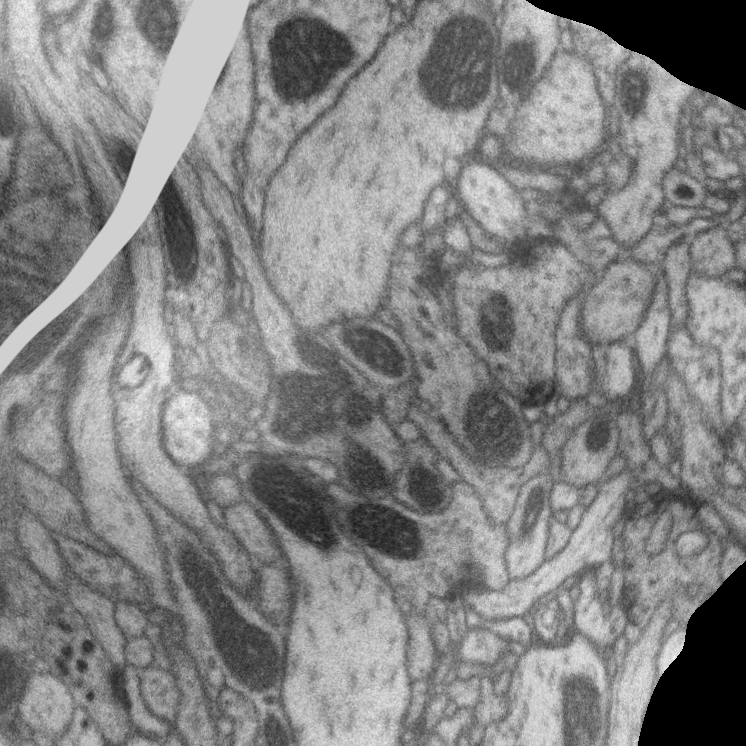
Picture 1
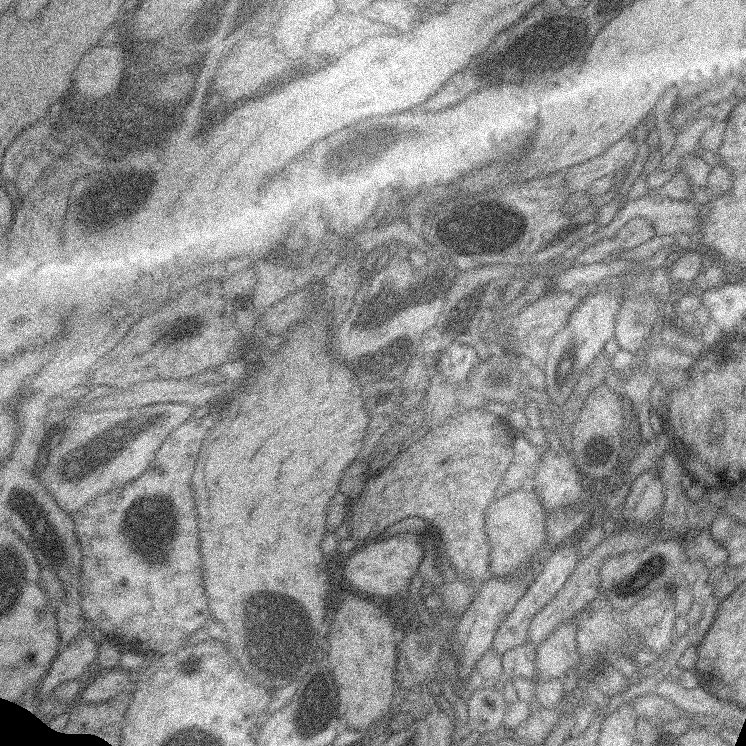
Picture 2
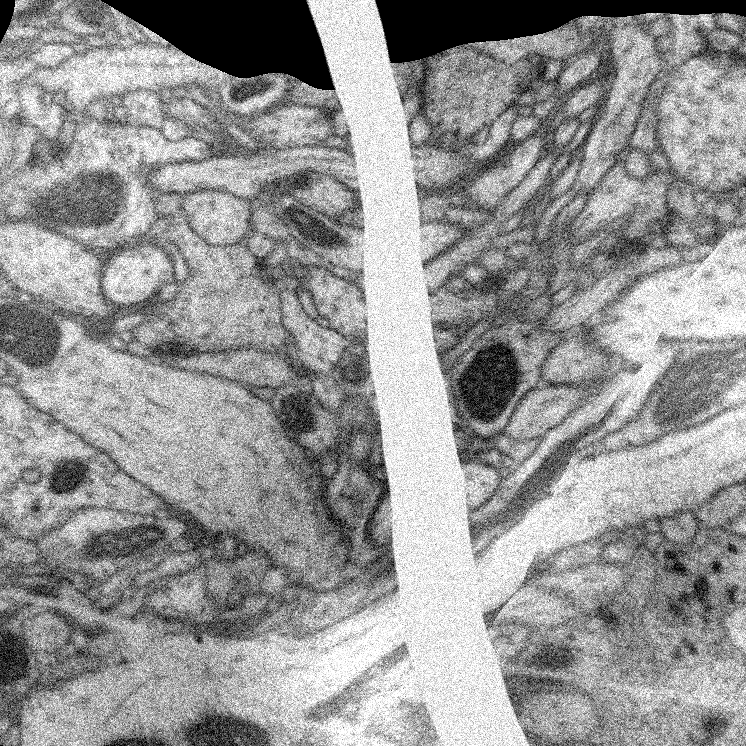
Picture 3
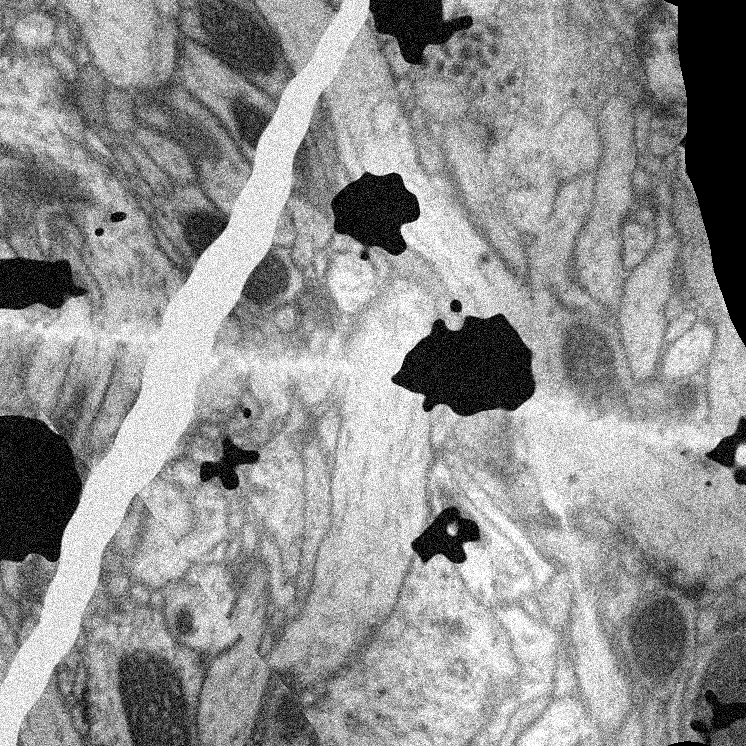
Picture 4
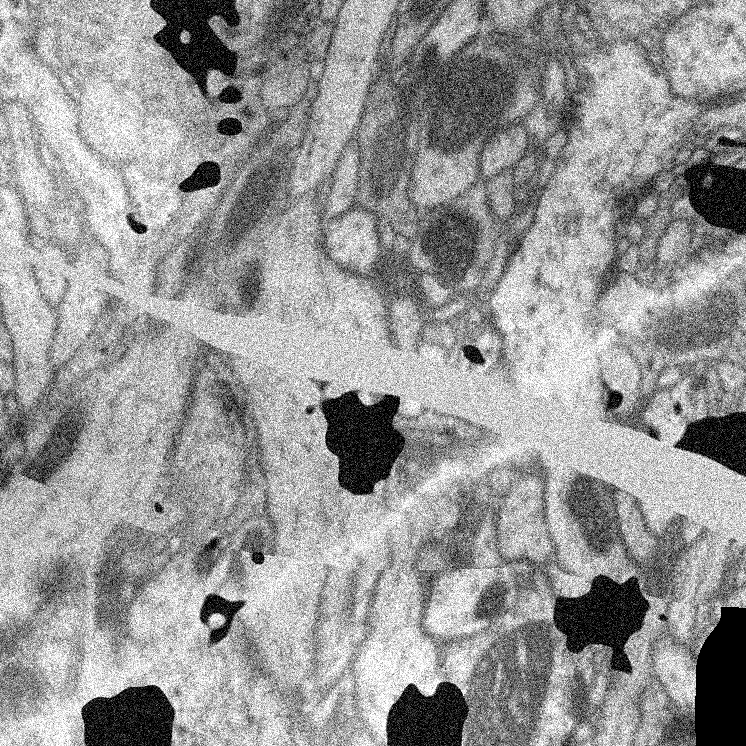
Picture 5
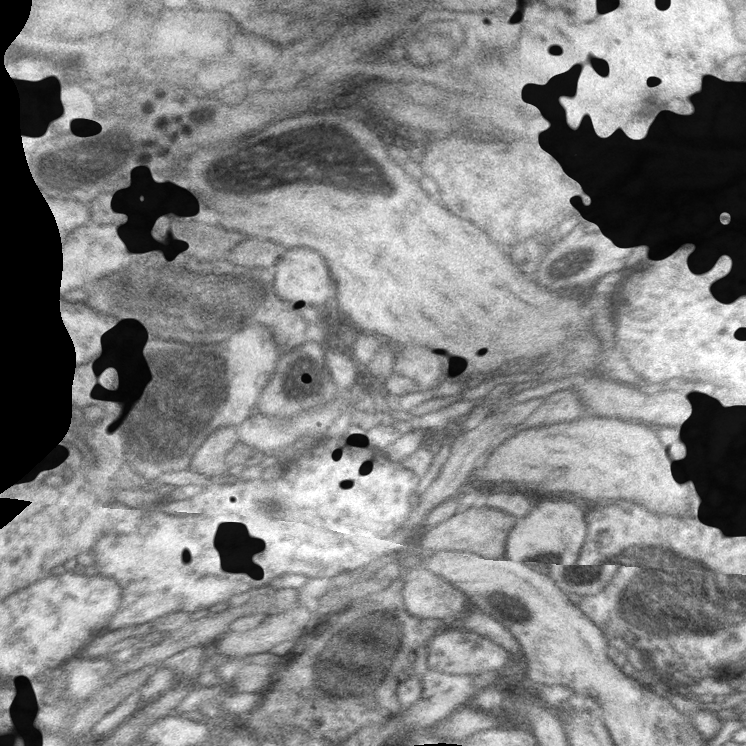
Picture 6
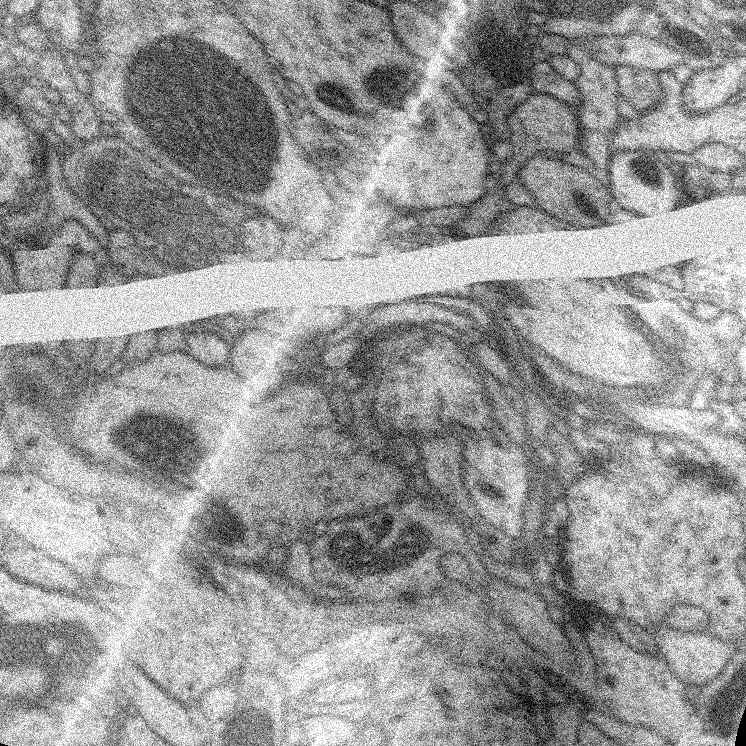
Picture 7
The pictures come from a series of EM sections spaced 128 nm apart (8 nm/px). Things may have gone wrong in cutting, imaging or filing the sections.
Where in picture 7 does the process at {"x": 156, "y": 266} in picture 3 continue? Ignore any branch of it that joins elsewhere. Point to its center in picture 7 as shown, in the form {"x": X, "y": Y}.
{"x": 643, "y": 186}

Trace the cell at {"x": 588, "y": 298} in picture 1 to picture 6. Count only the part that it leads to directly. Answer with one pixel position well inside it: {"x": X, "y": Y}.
{"x": 483, "y": 531}

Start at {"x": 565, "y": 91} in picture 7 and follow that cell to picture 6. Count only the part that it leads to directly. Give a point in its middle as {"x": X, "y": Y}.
{"x": 483, "y": 624}

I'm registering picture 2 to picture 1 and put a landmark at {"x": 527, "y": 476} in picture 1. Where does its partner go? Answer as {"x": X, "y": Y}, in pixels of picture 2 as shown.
{"x": 551, "y": 361}

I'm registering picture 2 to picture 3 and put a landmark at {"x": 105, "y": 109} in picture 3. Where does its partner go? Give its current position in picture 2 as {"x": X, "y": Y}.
{"x": 503, "y": 700}

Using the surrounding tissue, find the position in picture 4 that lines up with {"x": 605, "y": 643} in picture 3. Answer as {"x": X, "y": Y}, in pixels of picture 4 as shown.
{"x": 511, "y": 120}

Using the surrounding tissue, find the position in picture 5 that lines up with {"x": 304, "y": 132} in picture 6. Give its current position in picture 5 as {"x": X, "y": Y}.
{"x": 215, "y": 230}

